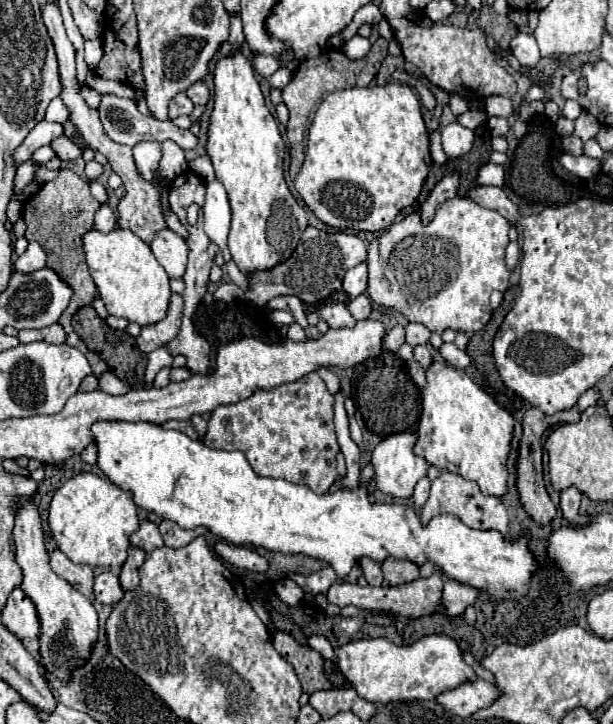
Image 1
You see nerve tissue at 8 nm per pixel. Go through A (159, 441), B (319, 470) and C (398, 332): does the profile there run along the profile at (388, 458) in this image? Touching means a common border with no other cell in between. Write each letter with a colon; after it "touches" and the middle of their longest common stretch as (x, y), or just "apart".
A: touches (373, 470)
B: apart
C: apart

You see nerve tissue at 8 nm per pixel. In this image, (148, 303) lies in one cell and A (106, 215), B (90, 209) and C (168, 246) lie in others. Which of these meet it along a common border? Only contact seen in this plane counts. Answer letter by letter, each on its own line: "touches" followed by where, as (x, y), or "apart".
A: touches (103, 232)
B: touches (86, 261)
C: touches (158, 261)

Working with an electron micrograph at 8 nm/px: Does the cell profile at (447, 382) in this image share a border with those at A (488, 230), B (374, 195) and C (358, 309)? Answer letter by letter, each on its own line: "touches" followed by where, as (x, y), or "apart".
A: apart
B: apart
C: apart

